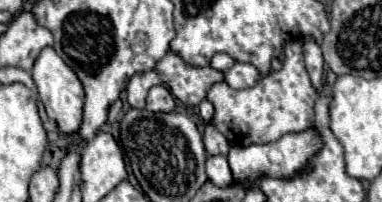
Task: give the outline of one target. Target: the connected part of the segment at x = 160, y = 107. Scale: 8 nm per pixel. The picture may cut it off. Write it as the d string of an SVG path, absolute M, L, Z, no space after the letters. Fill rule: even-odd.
M162 85L152 87L148 93L148 99L146 99L146 109L152 113L172 113L174 111L172 93Z

